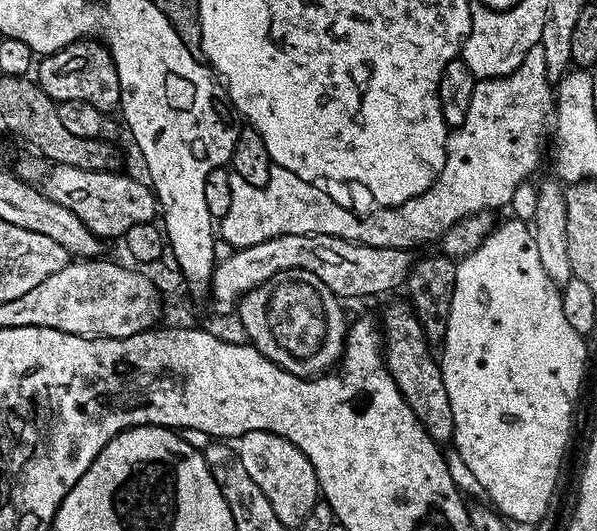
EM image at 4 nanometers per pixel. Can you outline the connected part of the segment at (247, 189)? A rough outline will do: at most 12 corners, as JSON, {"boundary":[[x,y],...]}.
{"boundary":[[544,50],[478,80],[427,192],[357,216],[300,214],[231,175],[220,237],[413,249],[505,209],[542,156]]}

